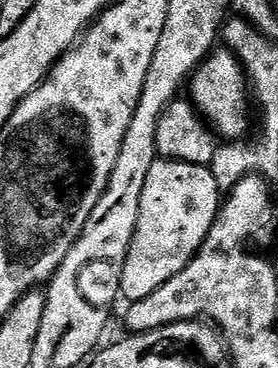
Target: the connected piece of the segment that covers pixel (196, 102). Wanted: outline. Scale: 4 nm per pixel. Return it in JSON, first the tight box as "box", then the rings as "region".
{"box":[187,50,251,142],"region":[[[228,50],[210,52],[200,66],[193,71],[187,84],[187,96],[193,107],[201,113],[201,119],[222,141],[237,142],[250,135],[251,96],[247,91],[247,77],[241,61],[232,52]]]}

